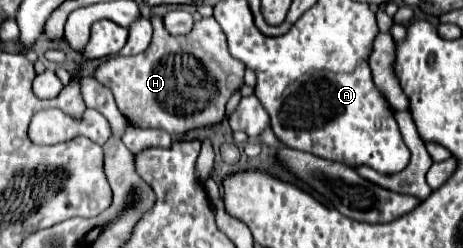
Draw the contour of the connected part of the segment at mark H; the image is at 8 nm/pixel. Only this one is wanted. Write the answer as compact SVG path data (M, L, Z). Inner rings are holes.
M152 16L150 22L154 26L154 36L148 52L142 52L140 56L132 58L116 58L114 62L102 62L96 68L94 78L112 90L120 112L126 118L130 118L130 122L140 124L142 128L160 126L168 134L182 136L192 128L218 124L224 118L228 98L244 84L244 64L230 56L224 32L220 32L220 26L216 24L214 18L202 18L200 22L196 22L196 28L188 36L168 34L162 16Z

